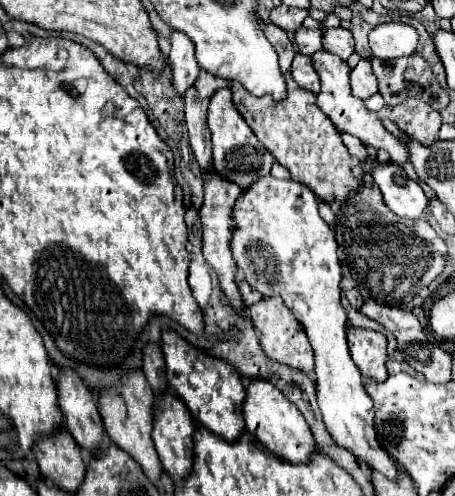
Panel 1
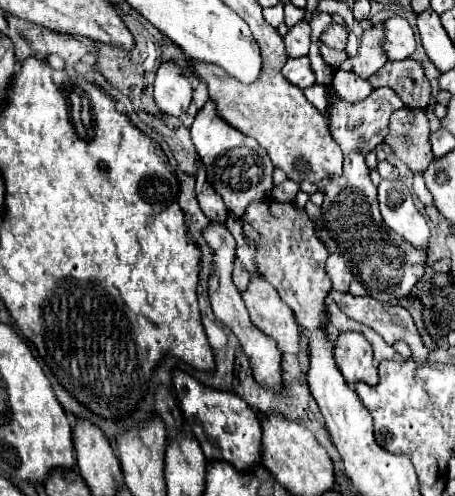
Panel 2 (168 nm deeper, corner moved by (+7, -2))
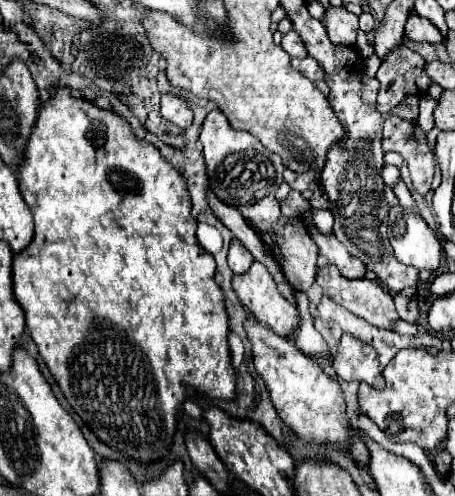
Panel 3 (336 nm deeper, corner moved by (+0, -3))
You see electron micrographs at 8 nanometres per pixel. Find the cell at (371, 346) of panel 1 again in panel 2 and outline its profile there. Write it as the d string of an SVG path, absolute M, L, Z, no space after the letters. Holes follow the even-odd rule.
M343 332L335 344L335 360L349 384L367 382L375 386L379 382L377 366L373 362L373 348L361 332Z

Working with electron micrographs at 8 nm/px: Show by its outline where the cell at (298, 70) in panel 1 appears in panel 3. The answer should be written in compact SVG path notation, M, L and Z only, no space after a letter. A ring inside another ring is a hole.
M304 57L304 59L292 59L292 67L296 71L300 71L304 77L308 77L310 81L318 81L324 79L324 71L320 67L320 63L312 57Z

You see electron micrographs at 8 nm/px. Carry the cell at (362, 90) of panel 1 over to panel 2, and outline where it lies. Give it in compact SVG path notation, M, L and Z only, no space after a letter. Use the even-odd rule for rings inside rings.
M381 24L373 26L371 30L367 30L361 38L361 46L357 56L351 60L351 72L361 76L361 78L369 78L373 76L387 60L385 60L385 52L381 50Z

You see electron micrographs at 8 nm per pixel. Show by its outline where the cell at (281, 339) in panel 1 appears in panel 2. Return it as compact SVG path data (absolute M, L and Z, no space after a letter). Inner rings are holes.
M253 278L241 294L249 310L251 322L269 338L277 342L283 354L299 352L299 326L295 314L285 302L281 302L277 290L263 278Z

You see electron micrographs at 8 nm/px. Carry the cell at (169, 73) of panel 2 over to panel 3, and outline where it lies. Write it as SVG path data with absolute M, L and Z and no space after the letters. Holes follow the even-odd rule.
M162 95L160 111L162 111L162 115L168 121L172 121L180 129L186 129L186 127L192 125L192 111L190 111L190 107L188 107L188 103L186 103L184 97Z

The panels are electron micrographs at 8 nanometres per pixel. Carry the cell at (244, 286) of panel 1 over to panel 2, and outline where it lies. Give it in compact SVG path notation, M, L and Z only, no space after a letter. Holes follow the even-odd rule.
M235 260L235 270L233 270L233 284L239 292L243 292L247 286L249 286L249 280L251 280L251 274L243 268L243 264L239 260Z

